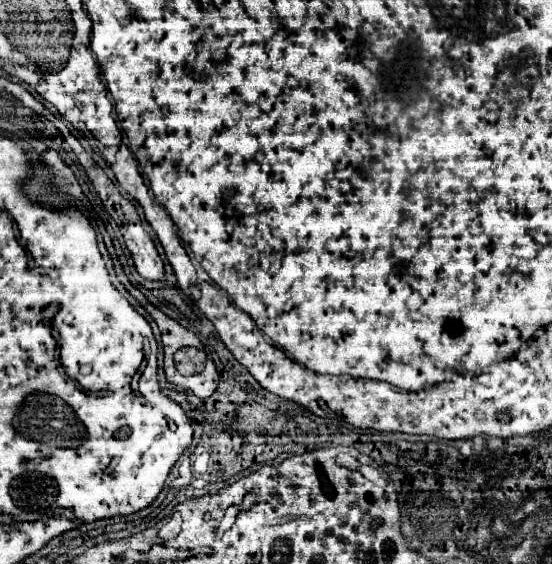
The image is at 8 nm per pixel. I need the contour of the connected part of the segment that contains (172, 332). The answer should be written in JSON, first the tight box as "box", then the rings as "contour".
{"box":[144,305,202,355],"contour":[[[144,305],[144,309],[152,315],[152,319],[156,321],[160,333],[162,333],[162,347],[164,347],[164,355],[174,355],[176,349],[180,347],[202,347],[200,339],[184,329],[180,323],[176,323],[174,319],[170,319],[168,315],[164,315],[160,309],[156,309],[154,305]]]}

